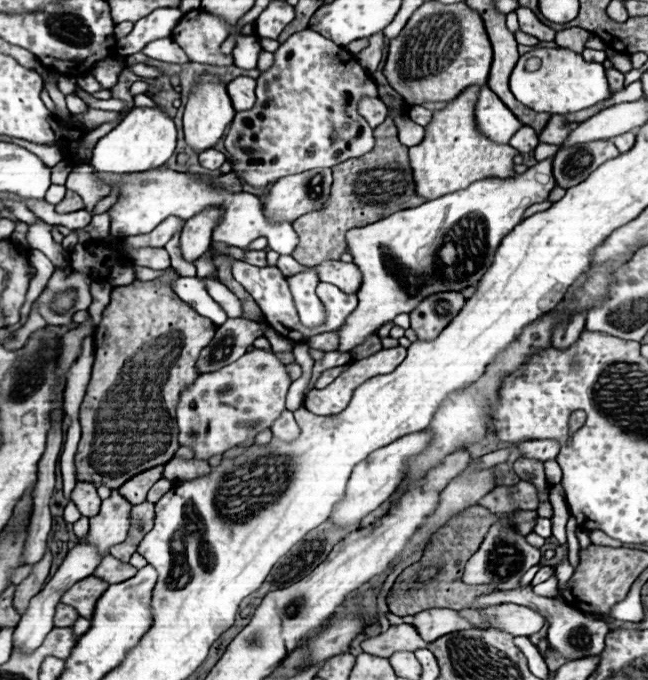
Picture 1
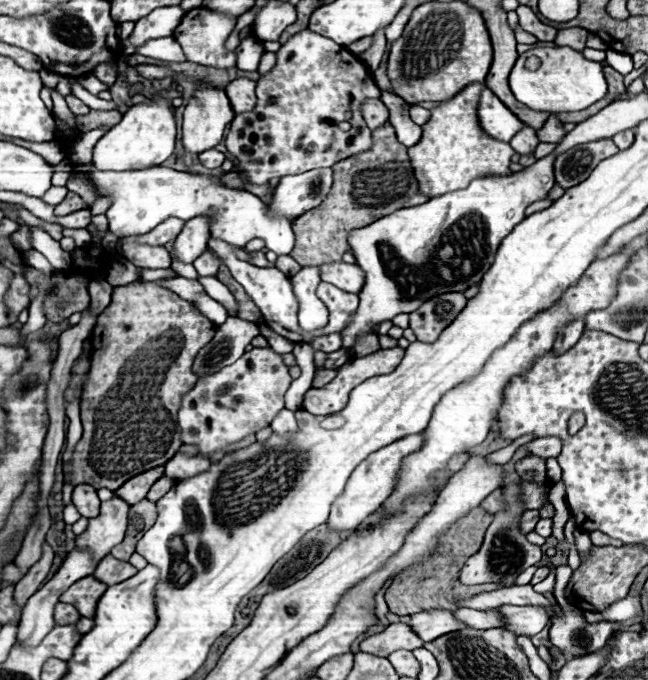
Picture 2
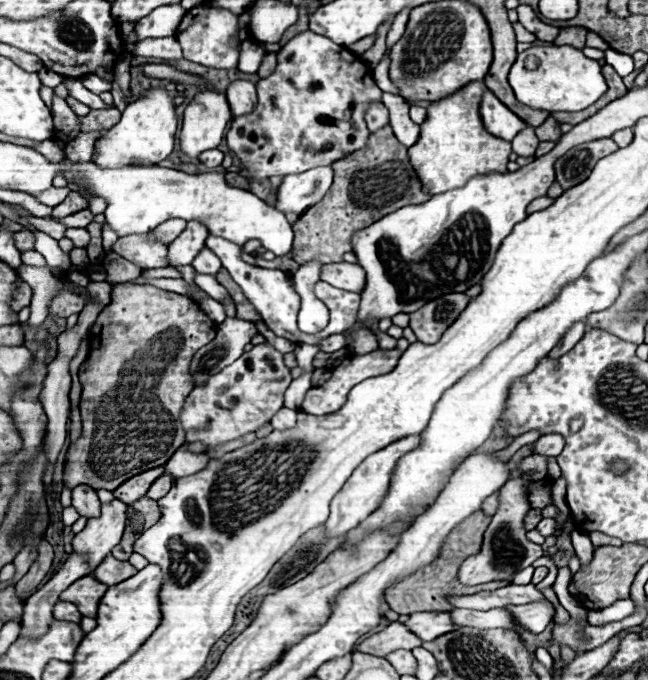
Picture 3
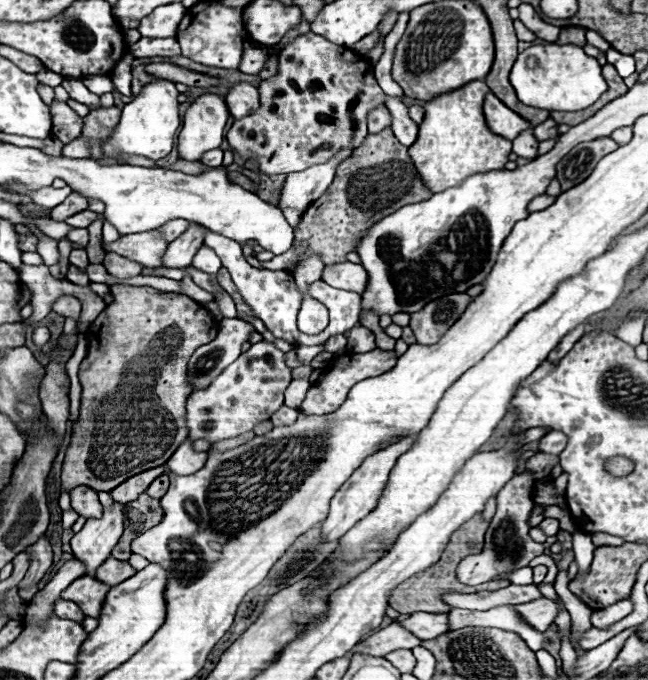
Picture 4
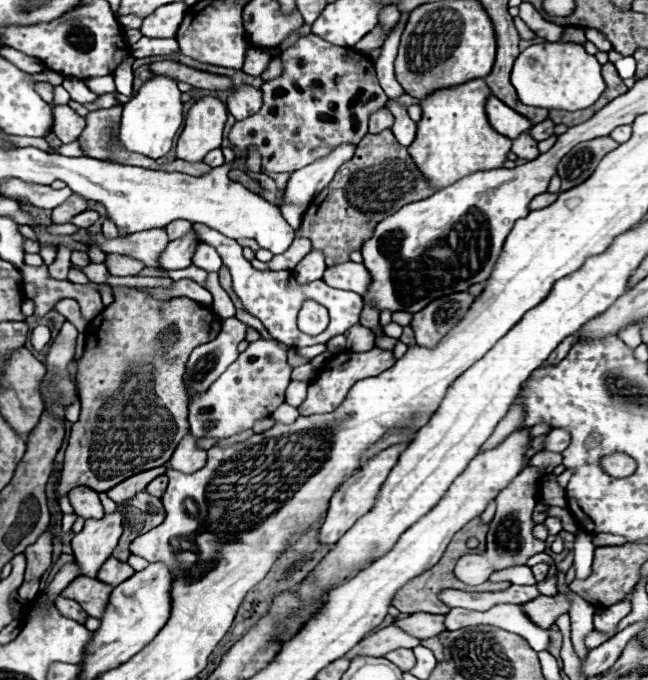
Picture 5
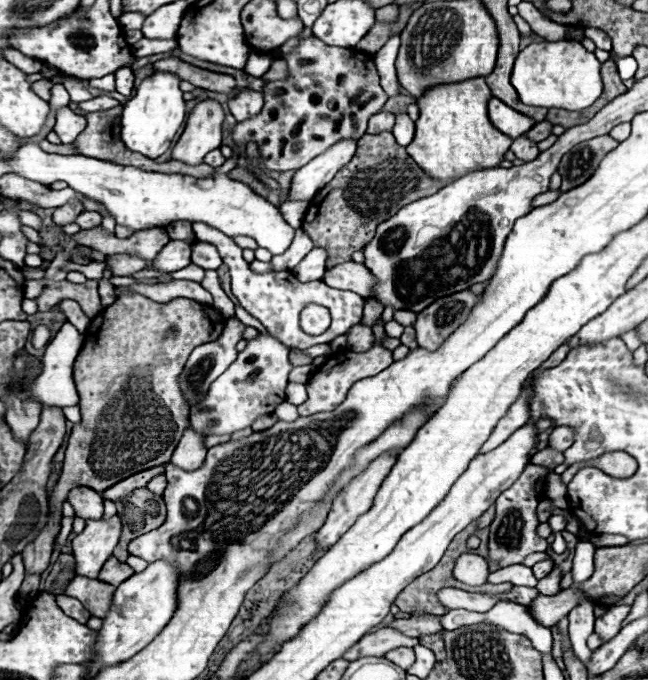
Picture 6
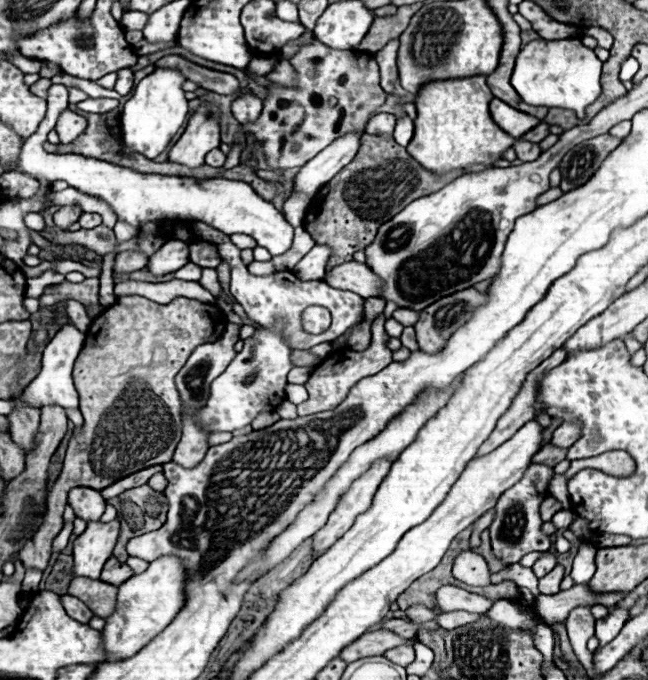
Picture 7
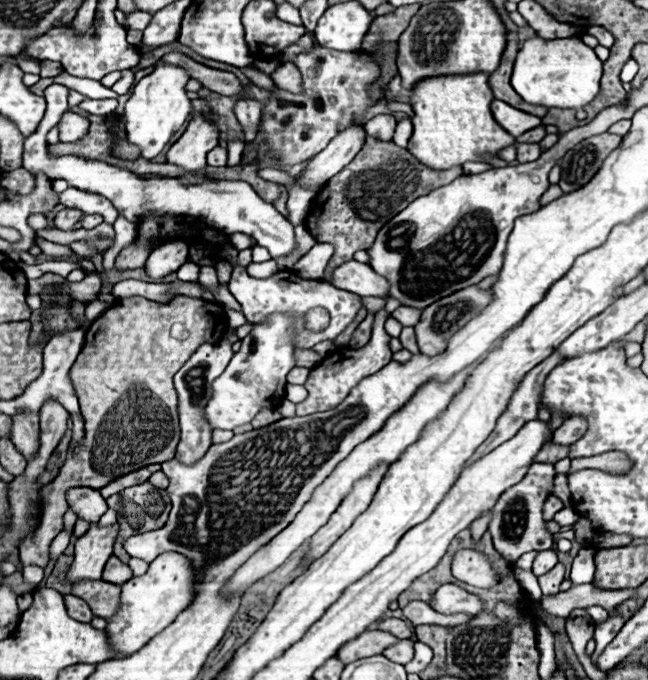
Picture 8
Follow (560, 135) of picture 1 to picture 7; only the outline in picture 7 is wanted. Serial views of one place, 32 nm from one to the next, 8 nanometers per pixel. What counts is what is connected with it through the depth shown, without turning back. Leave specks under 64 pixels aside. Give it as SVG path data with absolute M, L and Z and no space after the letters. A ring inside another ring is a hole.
M540 122L540 126L528 130L528 132L526 132L524 136L520 136L520 138L522 138L522 140L528 140L528 142L540 142L540 140L544 140L546 136L548 136L548 124Z

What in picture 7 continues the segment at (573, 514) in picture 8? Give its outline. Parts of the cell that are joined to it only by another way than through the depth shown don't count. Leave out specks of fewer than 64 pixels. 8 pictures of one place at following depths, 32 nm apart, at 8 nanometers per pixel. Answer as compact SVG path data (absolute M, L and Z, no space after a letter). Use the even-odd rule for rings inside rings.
M570 508L556 512L554 518L552 518L552 522L556 524L556 528L566 528L566 526L570 526L570 522L574 522L574 520L576 520L576 514L574 514Z

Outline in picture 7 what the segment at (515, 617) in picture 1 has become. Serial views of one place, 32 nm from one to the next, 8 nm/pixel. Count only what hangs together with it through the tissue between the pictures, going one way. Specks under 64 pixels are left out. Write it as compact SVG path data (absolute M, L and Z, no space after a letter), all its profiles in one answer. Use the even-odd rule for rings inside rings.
M576 584L570 590L562 590L554 596L540 594L538 600L534 600L534 614L540 618L540 622L554 624L558 620L566 620L568 614L578 606L602 604L606 608L614 608L626 596L628 594L598 594L586 584Z

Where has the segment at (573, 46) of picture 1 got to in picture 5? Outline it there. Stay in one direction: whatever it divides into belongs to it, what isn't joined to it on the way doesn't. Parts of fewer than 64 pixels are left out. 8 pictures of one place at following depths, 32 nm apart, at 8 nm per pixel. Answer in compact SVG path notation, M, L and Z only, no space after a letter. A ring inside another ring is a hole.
M566 28L562 34L562 42L576 42L576 44L584 44L584 30L582 28Z

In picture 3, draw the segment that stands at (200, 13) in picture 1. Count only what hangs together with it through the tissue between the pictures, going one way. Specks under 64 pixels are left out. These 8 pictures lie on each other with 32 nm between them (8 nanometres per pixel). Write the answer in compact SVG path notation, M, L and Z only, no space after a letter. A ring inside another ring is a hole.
M194 6L186 12L186 16L182 18L178 30L176 30L176 38L182 46L184 58L202 64L202 66L210 66L210 68L236 68L238 66L238 56L240 56L240 42L236 46L230 44L230 40L238 34L238 14L230 12L230 10L222 10L222 8L214 8L214 6Z

